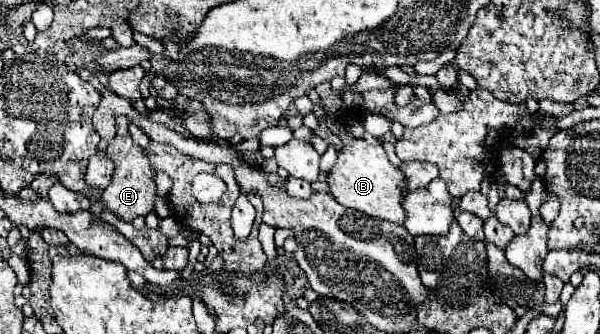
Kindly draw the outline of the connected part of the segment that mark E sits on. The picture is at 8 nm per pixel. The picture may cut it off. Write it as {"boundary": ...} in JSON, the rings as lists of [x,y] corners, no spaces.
{"boundary":[[[118,119],[118,133],[116,137],[110,141],[106,153],[114,163],[114,175],[112,175],[112,183],[108,185],[108,189],[102,193],[102,203],[104,207],[114,213],[116,217],[120,217],[122,221],[132,221],[136,217],[144,217],[154,209],[154,199],[156,199],[156,187],[154,187],[154,171],[150,171],[150,163],[146,163],[146,155],[144,151],[132,141],[130,133],[128,133],[128,119]]]}

